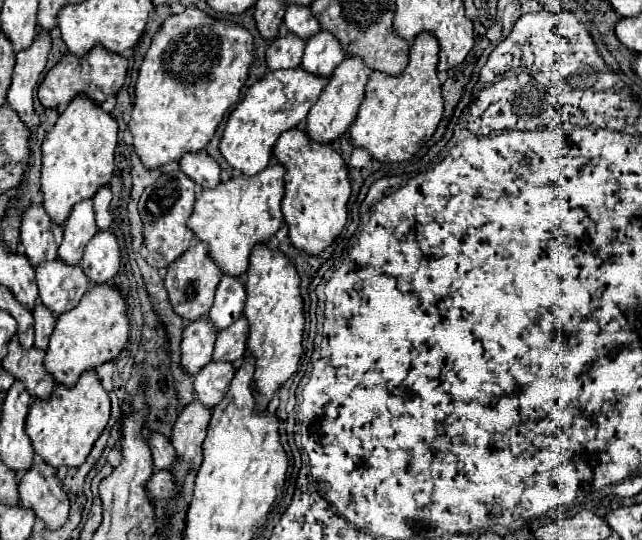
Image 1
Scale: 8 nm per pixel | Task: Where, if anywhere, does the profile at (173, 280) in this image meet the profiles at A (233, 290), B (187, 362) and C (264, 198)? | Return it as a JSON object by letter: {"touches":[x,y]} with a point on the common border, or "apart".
{"A":{"touches":[213,295]},"B":{"touches":[196,321]},"C":{"touches":[208,257]}}

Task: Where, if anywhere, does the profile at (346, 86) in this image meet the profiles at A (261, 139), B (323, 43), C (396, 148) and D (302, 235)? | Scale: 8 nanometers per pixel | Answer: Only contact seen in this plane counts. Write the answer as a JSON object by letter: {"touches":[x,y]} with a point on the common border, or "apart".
{"A":{"touches":[316,101]},"B":{"touches":[336,67]},"C":{"touches":[360,103]},"D":{"touches":[313,142]}}

